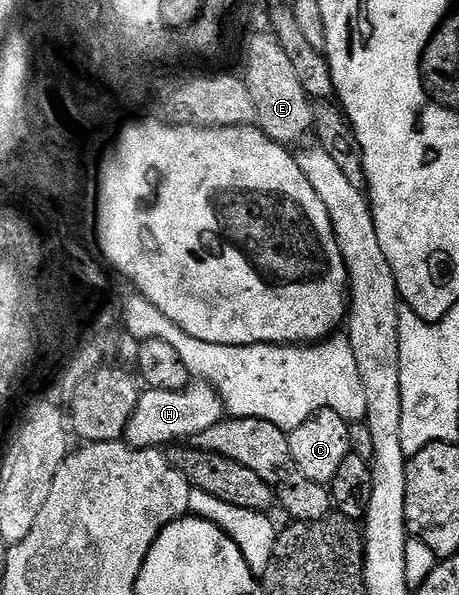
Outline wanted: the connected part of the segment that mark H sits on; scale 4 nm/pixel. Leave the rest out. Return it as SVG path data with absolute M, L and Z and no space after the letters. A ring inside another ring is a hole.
M190 383L186 389L179 391L159 391L158 389L146 388L137 398L137 406L127 423L123 440L132 449L161 449L172 446L174 443L184 442L181 441L184 437L186 439L198 437L200 433L206 433L207 430L220 425L222 421L226 420L226 417L225 405L216 389L211 385Z

